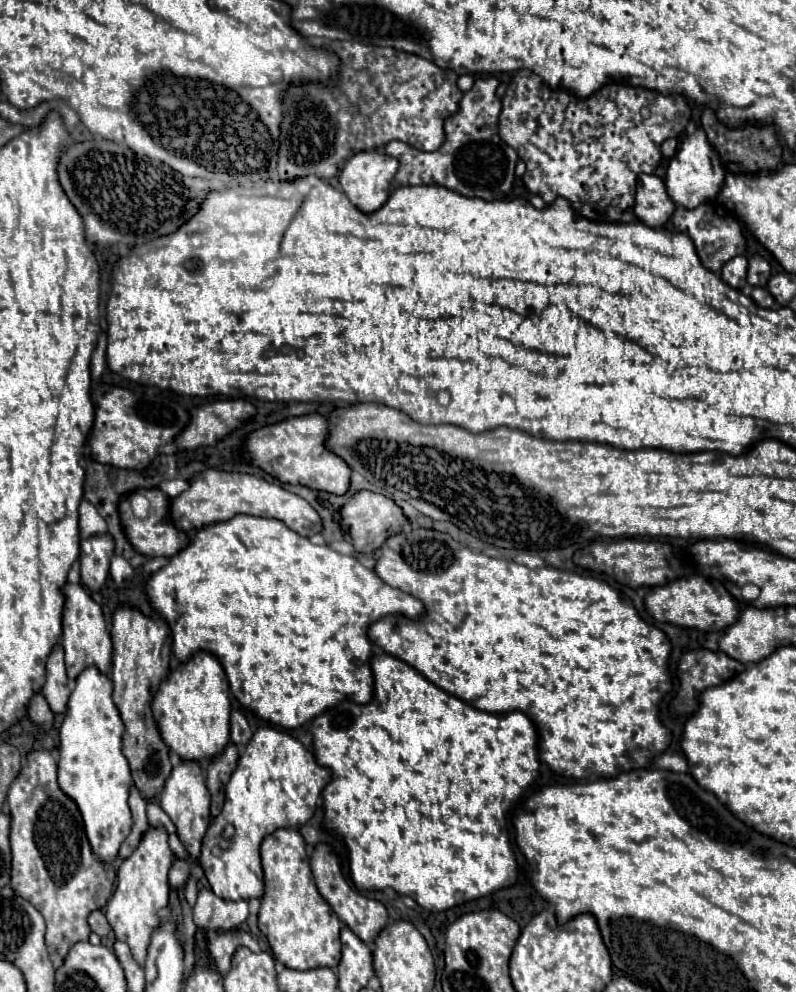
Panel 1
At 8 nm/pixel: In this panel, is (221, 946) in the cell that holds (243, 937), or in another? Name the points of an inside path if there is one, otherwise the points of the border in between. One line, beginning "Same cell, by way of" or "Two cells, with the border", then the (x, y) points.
Same cell, by way of (228, 938)

